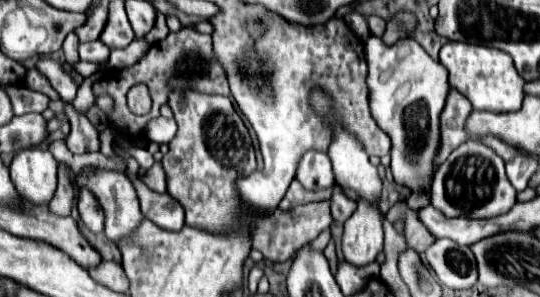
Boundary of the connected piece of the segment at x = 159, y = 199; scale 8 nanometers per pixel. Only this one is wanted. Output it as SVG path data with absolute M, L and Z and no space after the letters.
M113 143L115 153L127 162L127 175L137 190L139 202L141 202L141 212L145 218L149 218L151 222L155 222L157 226L161 226L163 230L181 230L185 226L183 220L183 208L181 204L177 204L177 200L173 200L169 194L157 194L153 190L149 190L139 178L136 177L139 170L139 164L130 156L125 156Z

